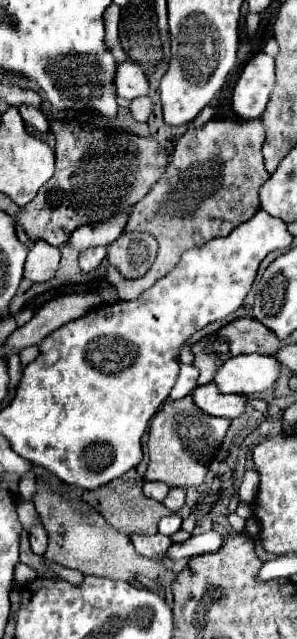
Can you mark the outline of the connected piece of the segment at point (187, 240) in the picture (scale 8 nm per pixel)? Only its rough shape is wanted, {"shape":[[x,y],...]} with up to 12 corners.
{"shape":[[255,121],[179,137],[123,229],[159,243],[143,279],[103,259],[104,303],[137,299],[187,249],[259,211],[269,179]]}

